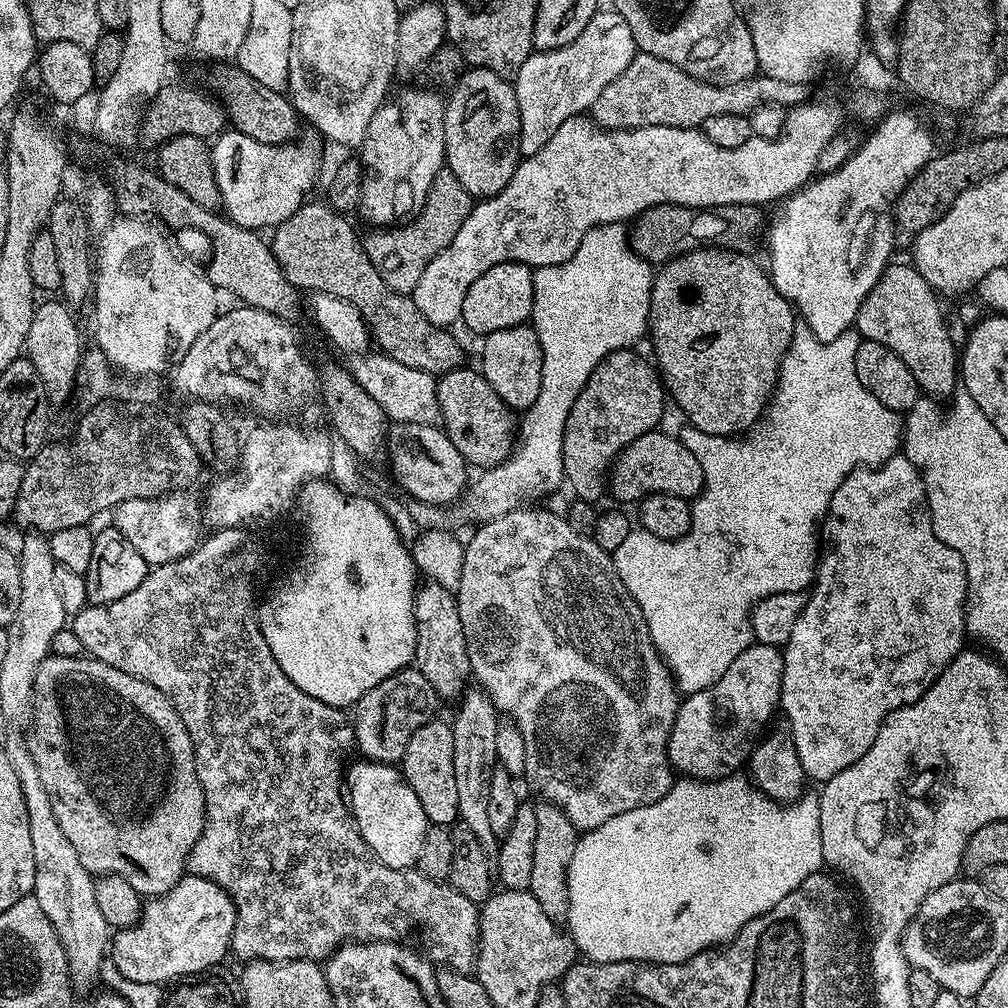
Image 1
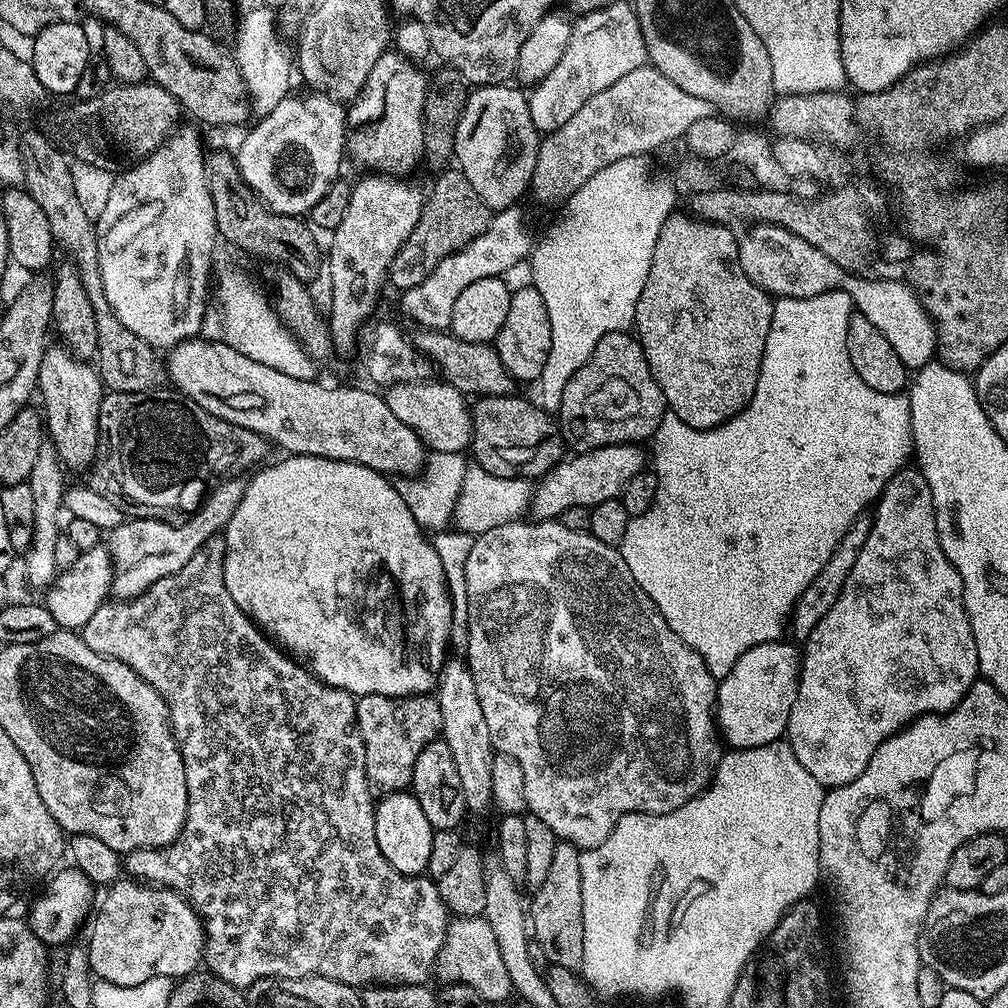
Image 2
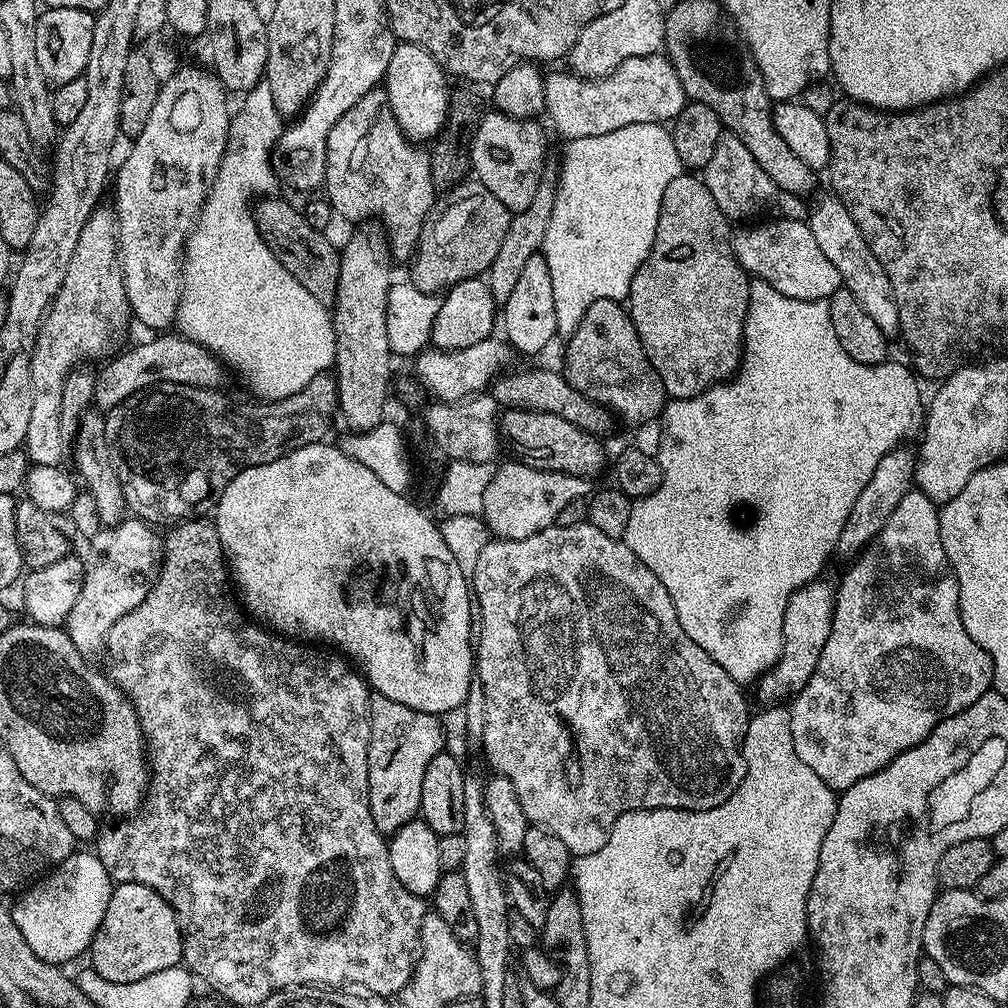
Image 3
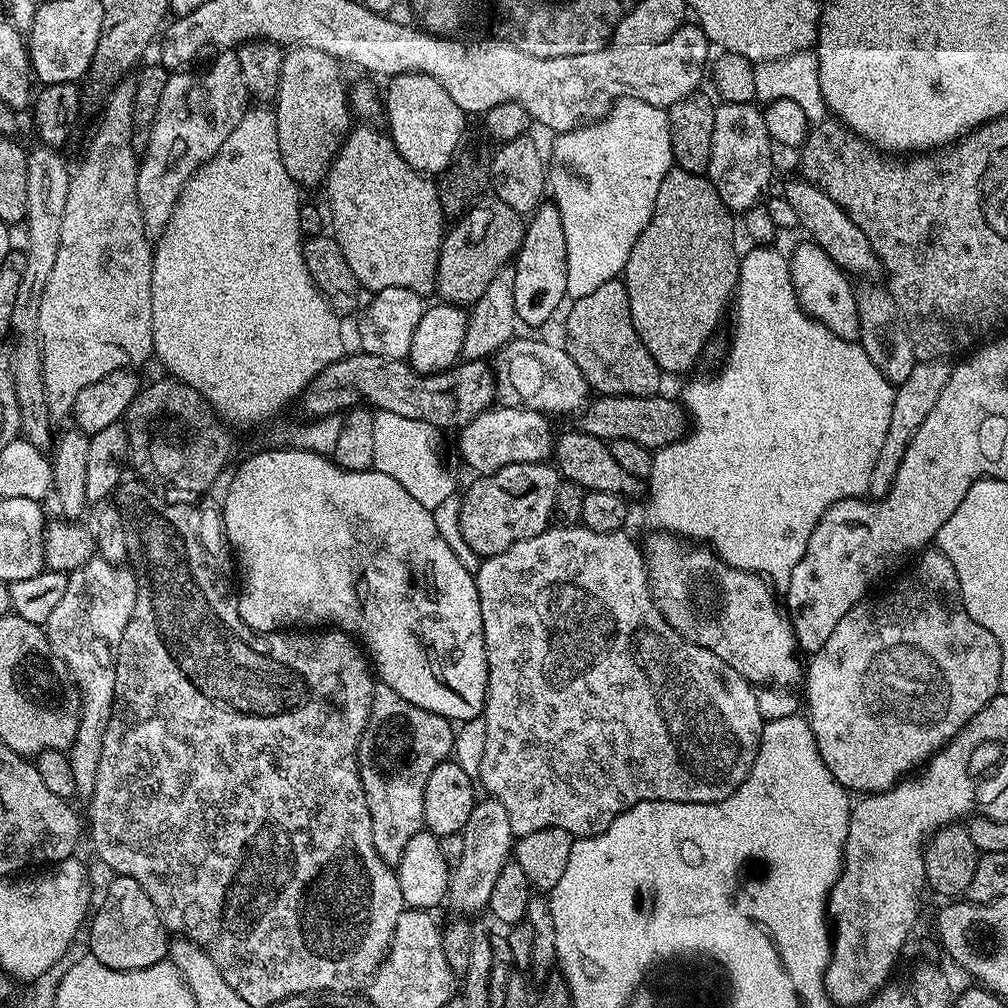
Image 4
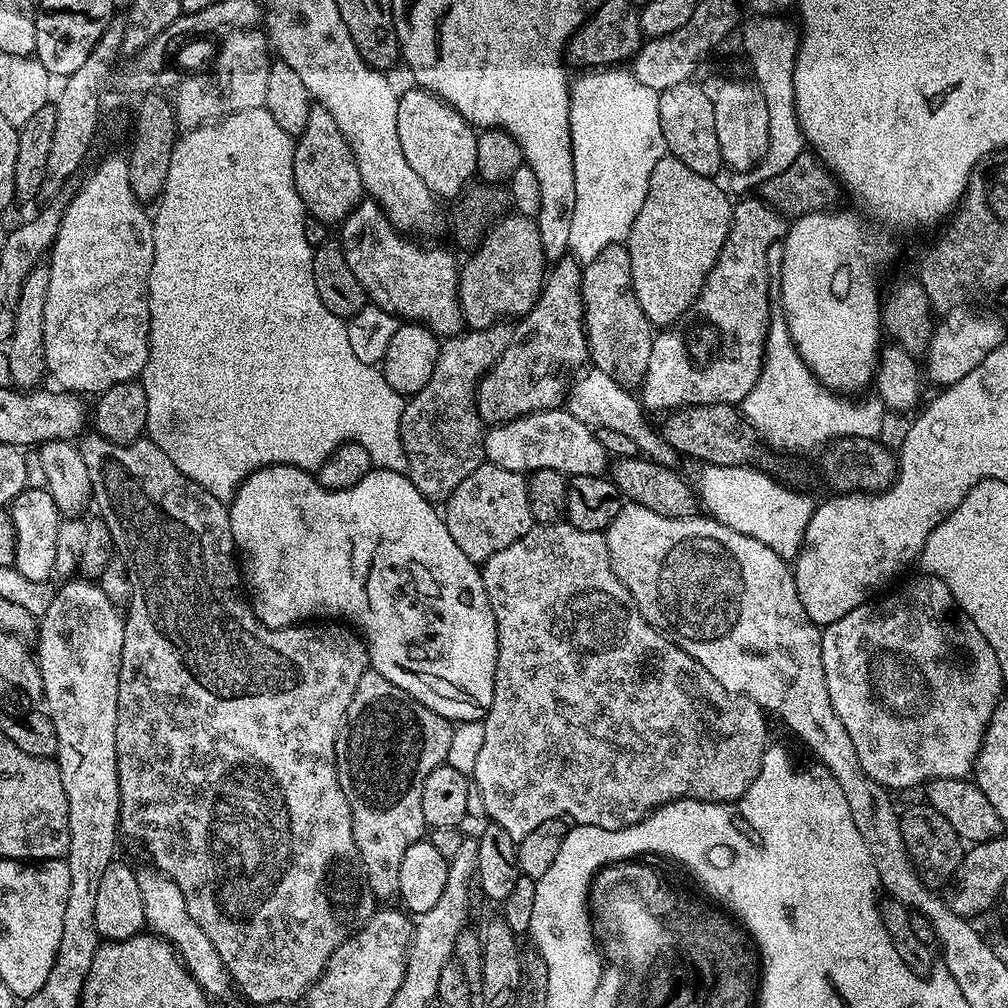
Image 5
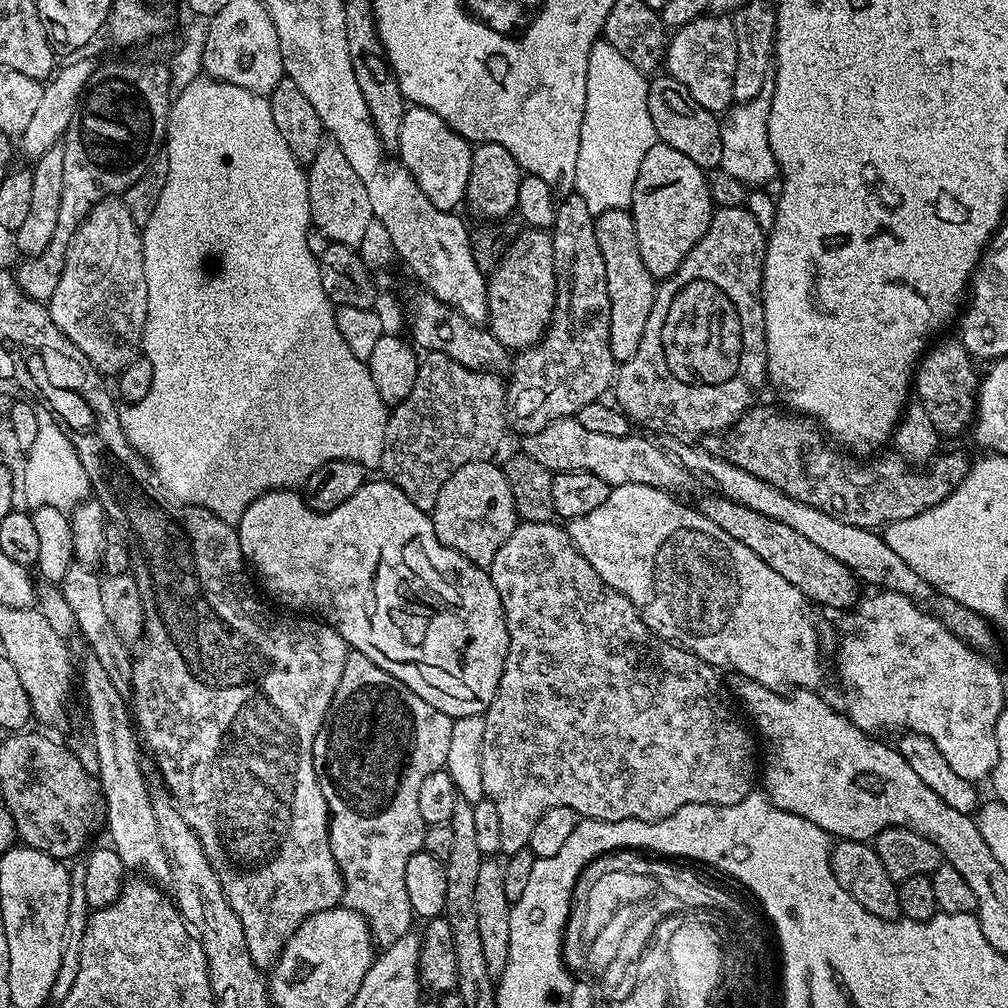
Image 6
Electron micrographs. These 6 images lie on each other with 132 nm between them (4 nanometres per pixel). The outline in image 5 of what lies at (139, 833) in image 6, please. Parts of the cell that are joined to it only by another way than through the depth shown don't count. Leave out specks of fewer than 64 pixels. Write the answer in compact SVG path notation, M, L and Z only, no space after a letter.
M155 867L137 871L138 890L142 890L142 908L144 910L144 923L160 939L168 941L176 949L176 955L184 963L184 968L198 982L205 996L215 998L224 996L230 989L230 977L222 958L218 958L218 950L214 950L214 942L202 934L202 926L190 918L188 906L190 901L182 898L182 890L169 880L162 872L156 871Z

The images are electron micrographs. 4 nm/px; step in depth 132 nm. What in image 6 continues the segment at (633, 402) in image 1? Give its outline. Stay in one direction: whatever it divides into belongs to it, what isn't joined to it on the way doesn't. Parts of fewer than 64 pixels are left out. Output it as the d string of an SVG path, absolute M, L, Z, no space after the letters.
M615 208L595 217L598 250L602 250L602 262L606 262L606 290L610 294L610 348L617 362L634 358L634 350L642 342L658 281L646 270L642 262L642 250L638 250L638 230L634 230L634 218L628 208Z

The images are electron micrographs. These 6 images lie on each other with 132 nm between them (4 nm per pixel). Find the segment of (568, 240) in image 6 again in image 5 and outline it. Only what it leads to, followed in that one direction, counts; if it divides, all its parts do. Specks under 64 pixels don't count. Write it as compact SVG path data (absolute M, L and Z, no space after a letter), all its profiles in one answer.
M575 258L557 260L551 265L535 306L519 317L512 329L510 346L506 346L502 358L476 385L476 409L485 425L505 424L519 416L565 403L570 377L590 360L580 289L583 277L581 261Z

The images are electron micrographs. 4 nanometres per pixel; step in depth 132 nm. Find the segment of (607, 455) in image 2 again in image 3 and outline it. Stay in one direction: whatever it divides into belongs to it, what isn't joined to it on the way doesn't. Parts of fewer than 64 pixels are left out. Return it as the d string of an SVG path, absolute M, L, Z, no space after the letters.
M511 463L499 465L486 488L482 519L493 537L502 540L530 538L530 534L553 527L558 513L568 503L583 500L594 491L591 479L565 472L543 472L529 464Z

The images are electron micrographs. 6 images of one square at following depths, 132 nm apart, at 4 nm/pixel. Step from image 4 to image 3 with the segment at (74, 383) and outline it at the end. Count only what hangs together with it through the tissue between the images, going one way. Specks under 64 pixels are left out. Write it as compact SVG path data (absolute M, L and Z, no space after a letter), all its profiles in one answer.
M97 206L90 214L86 226L82 226L82 238L78 238L74 258L70 258L70 270L66 270L66 278L38 330L30 362L30 426L26 426L26 438L22 445L32 464L57 466L64 456L66 438L62 434L60 415L62 386L68 373L81 361L103 361L119 353L125 343L123 340L128 332L130 309L126 298L124 271L120 269L116 214L111 207L104 207Z

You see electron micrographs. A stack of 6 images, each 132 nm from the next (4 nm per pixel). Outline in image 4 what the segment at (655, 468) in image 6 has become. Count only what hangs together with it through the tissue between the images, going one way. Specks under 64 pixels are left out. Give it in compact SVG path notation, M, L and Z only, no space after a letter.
M493 406L459 429L460 456L480 476L511 464L538 464L554 452L554 431L547 415L529 408Z

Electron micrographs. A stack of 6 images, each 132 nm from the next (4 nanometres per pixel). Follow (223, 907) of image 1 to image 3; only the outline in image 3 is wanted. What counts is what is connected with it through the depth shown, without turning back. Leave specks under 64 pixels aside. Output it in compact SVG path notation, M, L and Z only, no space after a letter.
M116 884L112 897L106 906L106 914L102 914L102 926L92 939L90 949L90 967L106 982L138 982L138 978L146 978L146 974L158 974L158 970L170 970L177 967L184 959L184 939L178 926L176 911L154 890L141 884Z

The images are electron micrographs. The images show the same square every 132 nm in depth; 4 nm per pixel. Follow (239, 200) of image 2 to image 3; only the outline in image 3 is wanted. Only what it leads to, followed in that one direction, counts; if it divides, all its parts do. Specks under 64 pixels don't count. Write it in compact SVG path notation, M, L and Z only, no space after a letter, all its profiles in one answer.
M264 198L255 205L254 215L256 225L270 250L326 306L336 302L336 291L338 290L338 274L340 273L340 254L337 245L332 245L327 240L324 232L314 230L310 222L306 222L303 211L299 207L287 204L284 200L272 200L276 198Z

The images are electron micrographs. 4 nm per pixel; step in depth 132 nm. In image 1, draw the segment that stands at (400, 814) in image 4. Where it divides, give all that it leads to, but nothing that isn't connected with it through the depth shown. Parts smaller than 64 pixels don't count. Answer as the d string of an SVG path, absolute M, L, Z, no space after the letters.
M414 666L390 674L374 690L366 690L354 706L354 744L359 755L367 760L378 760L382 764L395 765L403 761L406 745L414 738L414 730L437 715L438 697L434 686L422 678Z

